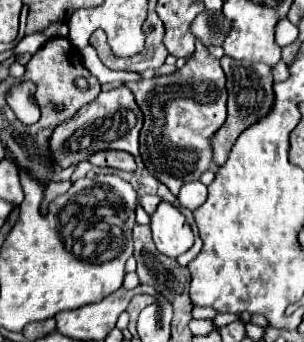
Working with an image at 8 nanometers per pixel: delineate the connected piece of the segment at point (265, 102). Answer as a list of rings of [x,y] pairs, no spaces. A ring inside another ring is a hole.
[[[223,56],[221,58],[221,68],[227,76],[227,120],[225,124],[215,132],[215,136],[211,136],[211,148],[213,148],[213,170],[217,170],[219,166],[223,166],[223,162],[227,162],[227,154],[231,152],[231,146],[235,144],[235,138],[239,138],[239,134],[243,130],[247,130],[247,126],[259,122],[259,118],[265,118],[271,112],[273,106],[273,74],[271,74],[271,66],[267,64],[255,64],[255,62],[239,62],[235,58]]]

